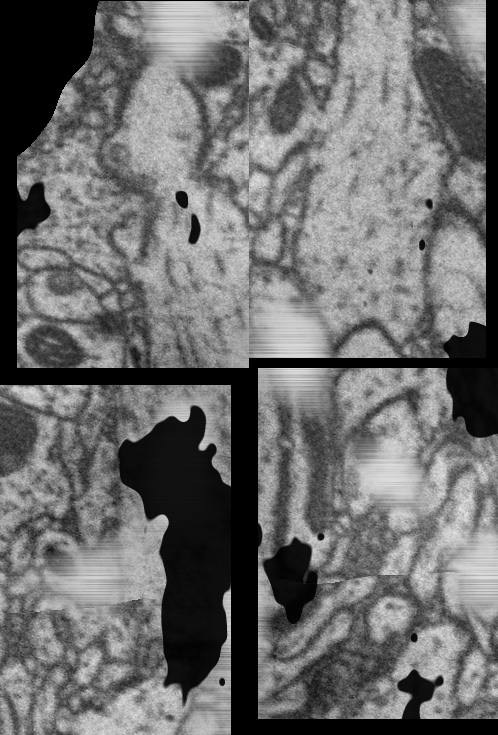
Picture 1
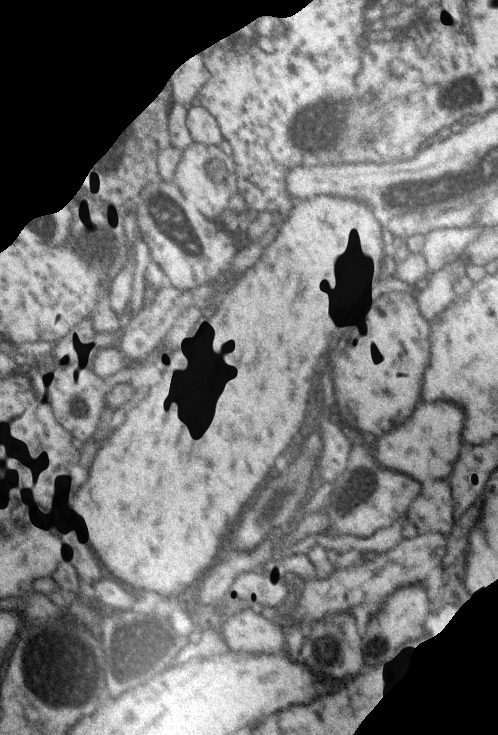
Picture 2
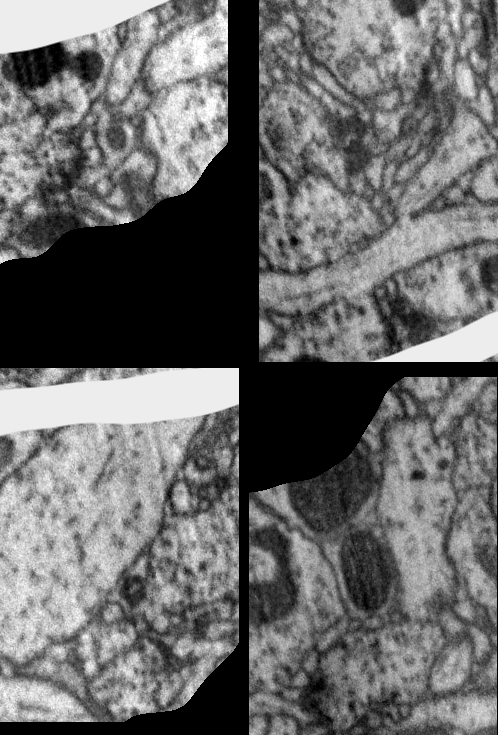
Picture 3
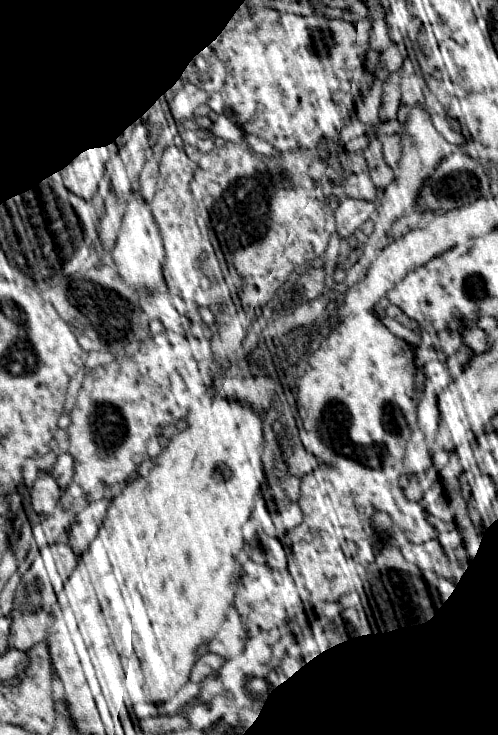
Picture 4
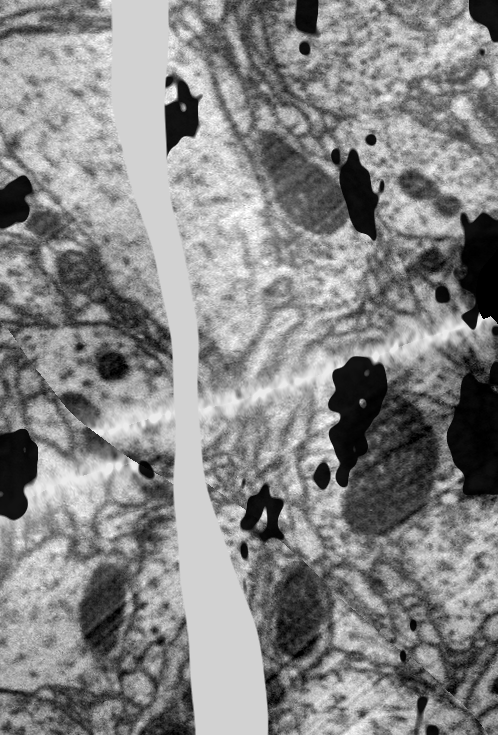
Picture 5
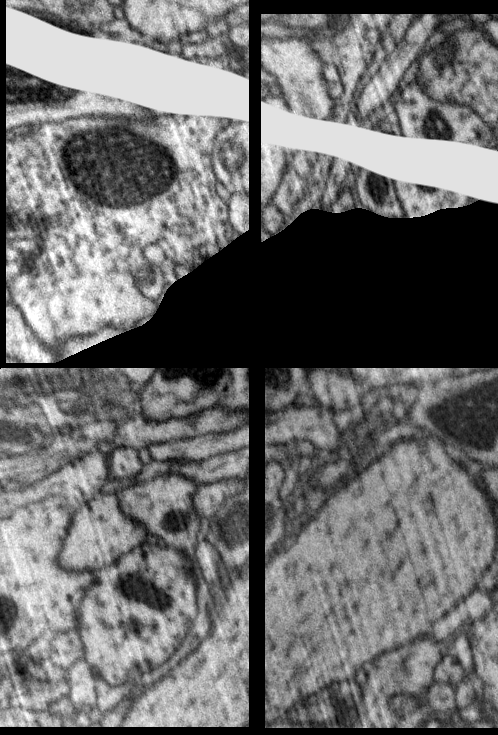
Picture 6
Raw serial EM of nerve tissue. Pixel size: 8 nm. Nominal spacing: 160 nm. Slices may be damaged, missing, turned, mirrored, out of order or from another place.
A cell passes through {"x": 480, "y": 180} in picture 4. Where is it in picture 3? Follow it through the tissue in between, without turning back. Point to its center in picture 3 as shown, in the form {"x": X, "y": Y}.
{"x": 495, "y": 183}

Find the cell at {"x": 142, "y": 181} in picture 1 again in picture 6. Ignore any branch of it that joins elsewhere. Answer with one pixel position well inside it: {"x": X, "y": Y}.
{"x": 409, "y": 537}

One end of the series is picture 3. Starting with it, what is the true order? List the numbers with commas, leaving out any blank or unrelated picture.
3, 4, 5, 6, 2, 1

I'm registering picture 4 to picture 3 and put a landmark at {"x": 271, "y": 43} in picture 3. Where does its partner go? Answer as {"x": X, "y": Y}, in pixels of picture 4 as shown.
{"x": 197, "y": 142}

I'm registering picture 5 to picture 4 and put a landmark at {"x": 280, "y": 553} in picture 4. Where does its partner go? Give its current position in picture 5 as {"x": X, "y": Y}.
{"x": 24, "y": 228}

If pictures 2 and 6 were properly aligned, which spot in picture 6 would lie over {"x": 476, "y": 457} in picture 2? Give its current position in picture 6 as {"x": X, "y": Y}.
{"x": 74, "y": 509}

